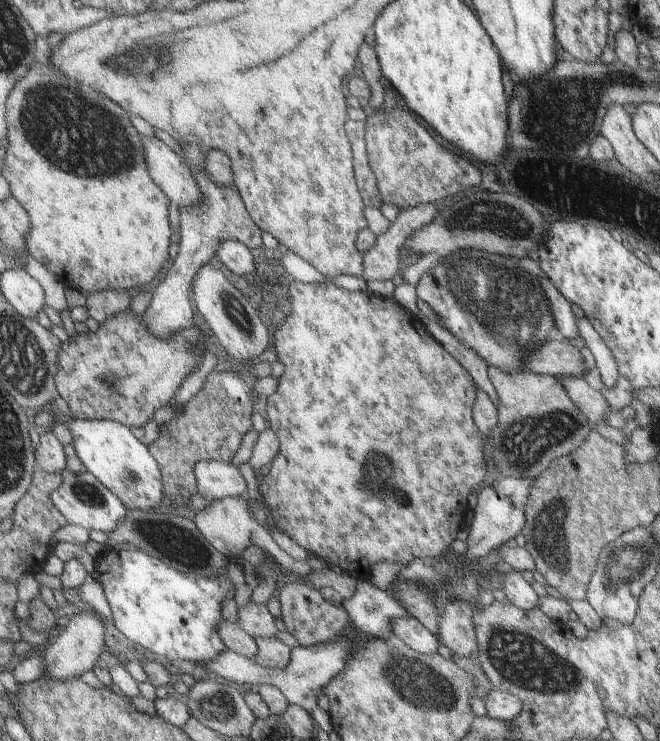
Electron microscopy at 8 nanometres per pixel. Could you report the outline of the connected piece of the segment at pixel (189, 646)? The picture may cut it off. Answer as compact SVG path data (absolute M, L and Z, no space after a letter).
M127 546L111 548L108 553L99 557L95 574L103 585L112 608L114 626L123 636L130 638L135 645L141 645L147 652L163 656L169 661L191 660L205 663L220 656L227 649L218 630L222 618L222 602L227 597L232 597L233 582L227 573L212 579L198 574L187 574L165 564L161 559L149 556L137 547Z

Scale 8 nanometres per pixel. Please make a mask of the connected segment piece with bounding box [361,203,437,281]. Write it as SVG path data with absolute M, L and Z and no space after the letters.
M423 203L403 209L387 227L376 236L375 242L363 254L363 280L395 280L401 270L399 256L404 240L415 230L427 226L436 214L435 204Z

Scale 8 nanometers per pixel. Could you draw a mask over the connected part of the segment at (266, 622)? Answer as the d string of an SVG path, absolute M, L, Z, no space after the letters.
M249 601L238 609L238 622L241 628L248 632L254 639L257 637L275 637L279 632L275 617L269 612L266 605Z

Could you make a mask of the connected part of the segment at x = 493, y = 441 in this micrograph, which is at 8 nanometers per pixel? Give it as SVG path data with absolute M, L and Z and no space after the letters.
M488 366L487 374L496 392L497 420L495 426L488 432L488 437L482 440L484 461L486 468L496 471L499 480L513 477L534 481L549 463L557 457L570 453L582 440L585 440L589 432L587 420L578 415L578 411L572 406L572 402L558 383L559 378L521 371L510 373L491 366Z

